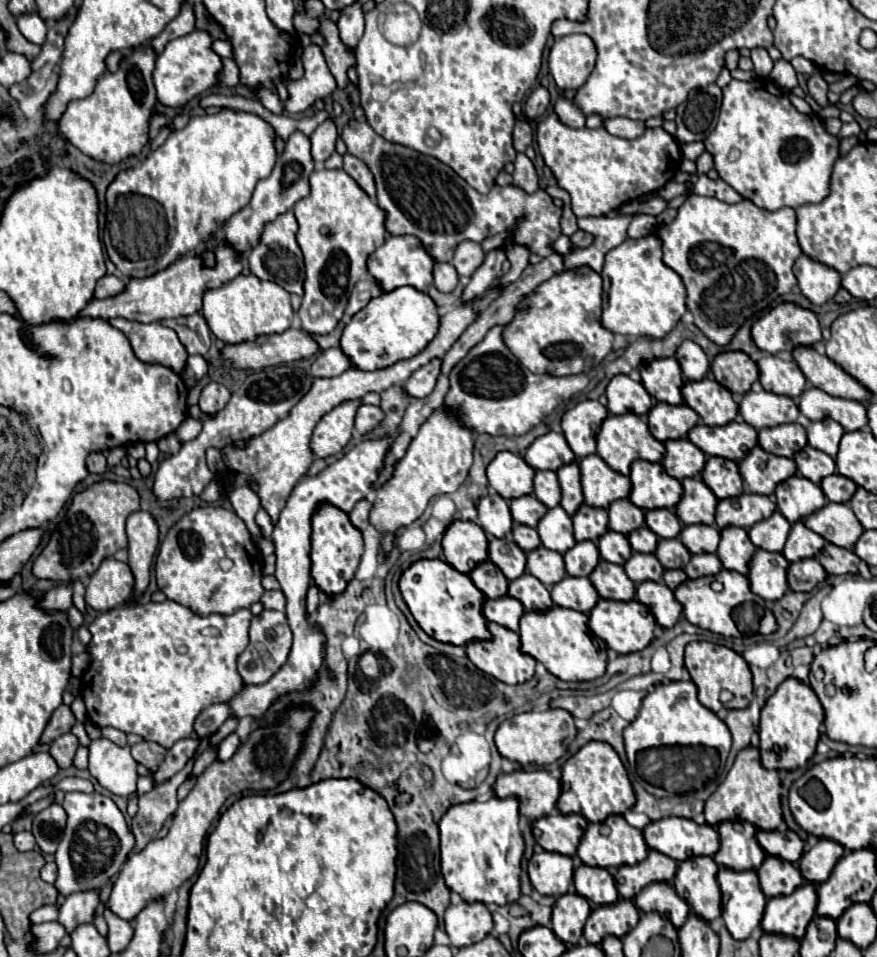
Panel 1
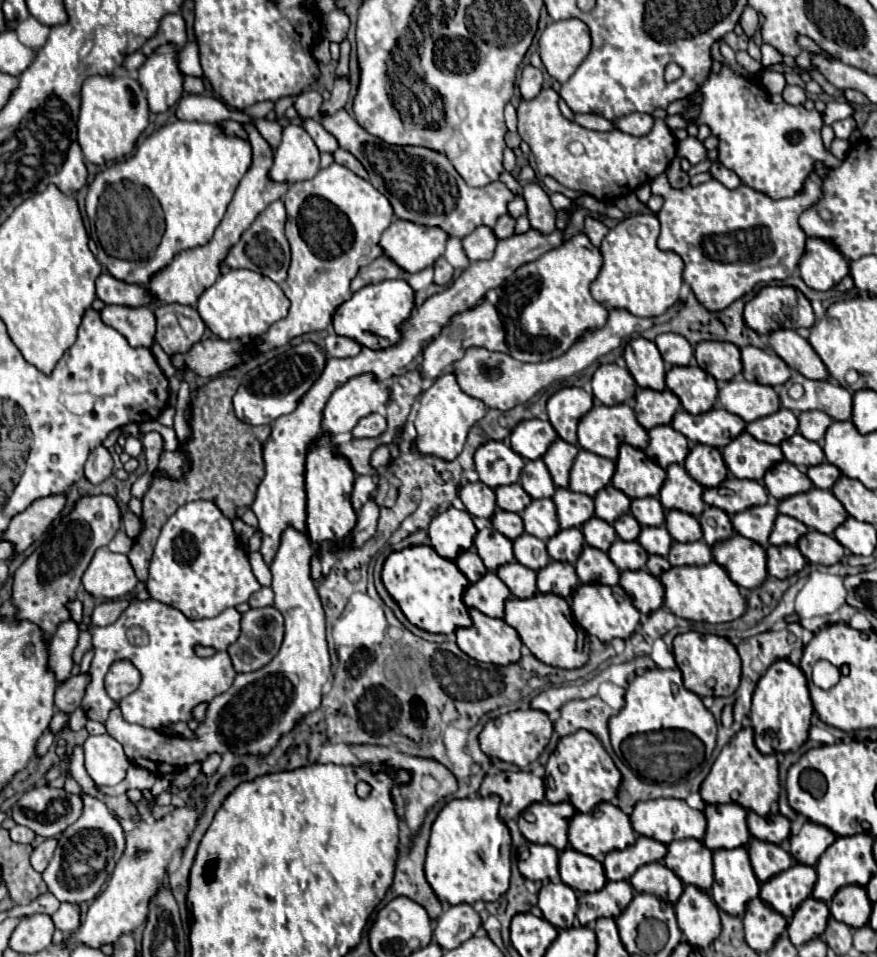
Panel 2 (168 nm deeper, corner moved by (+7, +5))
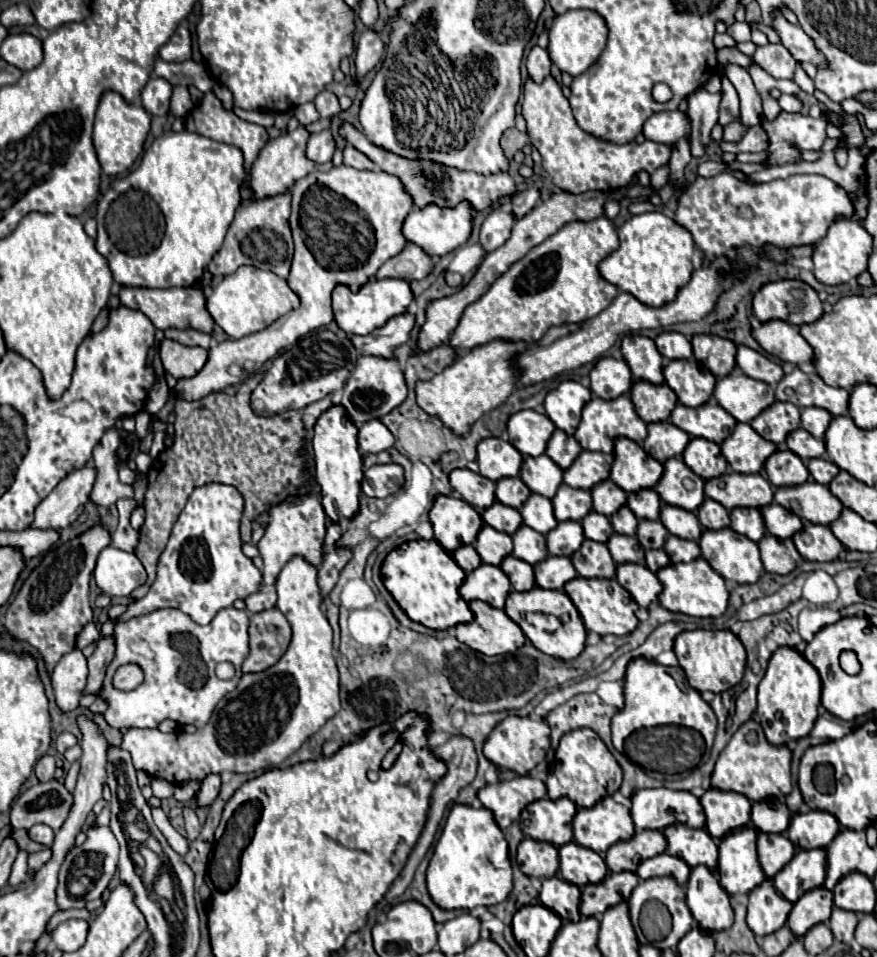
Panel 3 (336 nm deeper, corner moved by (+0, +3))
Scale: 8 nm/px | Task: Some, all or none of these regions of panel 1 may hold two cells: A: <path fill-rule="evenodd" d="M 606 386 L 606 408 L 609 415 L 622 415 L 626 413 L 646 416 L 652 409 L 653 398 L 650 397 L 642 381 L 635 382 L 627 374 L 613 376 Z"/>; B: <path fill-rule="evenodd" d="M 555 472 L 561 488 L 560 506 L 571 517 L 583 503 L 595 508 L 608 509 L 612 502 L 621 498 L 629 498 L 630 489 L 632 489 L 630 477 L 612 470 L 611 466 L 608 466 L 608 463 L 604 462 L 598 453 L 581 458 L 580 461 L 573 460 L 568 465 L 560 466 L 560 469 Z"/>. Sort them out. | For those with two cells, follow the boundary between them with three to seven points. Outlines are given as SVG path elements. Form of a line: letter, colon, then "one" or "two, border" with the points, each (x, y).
A: one
B: two, border (578, 461), (580, 489), (584, 502)

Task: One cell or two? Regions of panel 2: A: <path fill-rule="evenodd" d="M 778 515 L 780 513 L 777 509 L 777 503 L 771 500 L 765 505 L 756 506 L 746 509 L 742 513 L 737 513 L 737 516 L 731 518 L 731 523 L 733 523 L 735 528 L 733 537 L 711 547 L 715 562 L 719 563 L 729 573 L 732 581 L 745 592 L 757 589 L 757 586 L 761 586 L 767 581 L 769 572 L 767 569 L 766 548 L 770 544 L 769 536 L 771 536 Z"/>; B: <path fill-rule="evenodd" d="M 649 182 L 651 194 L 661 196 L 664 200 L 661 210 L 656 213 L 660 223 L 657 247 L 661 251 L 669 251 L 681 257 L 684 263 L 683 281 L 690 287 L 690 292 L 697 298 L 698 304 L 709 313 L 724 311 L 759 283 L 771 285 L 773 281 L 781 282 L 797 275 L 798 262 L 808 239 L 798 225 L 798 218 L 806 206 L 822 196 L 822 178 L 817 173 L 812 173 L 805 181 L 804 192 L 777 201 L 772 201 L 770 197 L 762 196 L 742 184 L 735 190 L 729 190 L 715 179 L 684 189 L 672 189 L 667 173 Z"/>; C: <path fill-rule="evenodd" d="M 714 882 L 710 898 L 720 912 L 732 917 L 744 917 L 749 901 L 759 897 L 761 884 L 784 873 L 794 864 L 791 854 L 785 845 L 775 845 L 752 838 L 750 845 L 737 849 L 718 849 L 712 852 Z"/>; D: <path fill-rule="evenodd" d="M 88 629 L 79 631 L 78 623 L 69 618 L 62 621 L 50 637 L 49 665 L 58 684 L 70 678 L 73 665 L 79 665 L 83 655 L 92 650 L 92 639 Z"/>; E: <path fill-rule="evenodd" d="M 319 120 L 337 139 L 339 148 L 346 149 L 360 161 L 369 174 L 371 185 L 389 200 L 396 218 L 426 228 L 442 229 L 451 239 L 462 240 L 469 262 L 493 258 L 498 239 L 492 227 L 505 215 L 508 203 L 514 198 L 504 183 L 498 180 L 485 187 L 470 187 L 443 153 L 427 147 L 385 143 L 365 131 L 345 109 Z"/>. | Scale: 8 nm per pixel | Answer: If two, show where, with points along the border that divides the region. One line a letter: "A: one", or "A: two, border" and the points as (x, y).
A: two, border (735, 532), (758, 542), (765, 548)
B: one
C: two, border (746, 847), (754, 875), (762, 883)
D: two, border (80, 631), (71, 655), (71, 660), (74, 664)
E: two, border (491, 228), (483, 225), (477, 226), (462, 240)

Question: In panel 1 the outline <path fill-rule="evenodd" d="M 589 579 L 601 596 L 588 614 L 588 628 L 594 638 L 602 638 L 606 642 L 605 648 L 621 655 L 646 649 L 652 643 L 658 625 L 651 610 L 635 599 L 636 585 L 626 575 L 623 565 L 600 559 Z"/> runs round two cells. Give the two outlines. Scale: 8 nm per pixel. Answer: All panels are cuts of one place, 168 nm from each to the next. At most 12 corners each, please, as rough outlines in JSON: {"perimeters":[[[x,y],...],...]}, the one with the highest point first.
{"perimeters":[[[600,559],[589,579],[602,598],[635,599],[623,565]],[[601,597],[588,628],[605,648],[646,649],[658,625],[637,599]]]}

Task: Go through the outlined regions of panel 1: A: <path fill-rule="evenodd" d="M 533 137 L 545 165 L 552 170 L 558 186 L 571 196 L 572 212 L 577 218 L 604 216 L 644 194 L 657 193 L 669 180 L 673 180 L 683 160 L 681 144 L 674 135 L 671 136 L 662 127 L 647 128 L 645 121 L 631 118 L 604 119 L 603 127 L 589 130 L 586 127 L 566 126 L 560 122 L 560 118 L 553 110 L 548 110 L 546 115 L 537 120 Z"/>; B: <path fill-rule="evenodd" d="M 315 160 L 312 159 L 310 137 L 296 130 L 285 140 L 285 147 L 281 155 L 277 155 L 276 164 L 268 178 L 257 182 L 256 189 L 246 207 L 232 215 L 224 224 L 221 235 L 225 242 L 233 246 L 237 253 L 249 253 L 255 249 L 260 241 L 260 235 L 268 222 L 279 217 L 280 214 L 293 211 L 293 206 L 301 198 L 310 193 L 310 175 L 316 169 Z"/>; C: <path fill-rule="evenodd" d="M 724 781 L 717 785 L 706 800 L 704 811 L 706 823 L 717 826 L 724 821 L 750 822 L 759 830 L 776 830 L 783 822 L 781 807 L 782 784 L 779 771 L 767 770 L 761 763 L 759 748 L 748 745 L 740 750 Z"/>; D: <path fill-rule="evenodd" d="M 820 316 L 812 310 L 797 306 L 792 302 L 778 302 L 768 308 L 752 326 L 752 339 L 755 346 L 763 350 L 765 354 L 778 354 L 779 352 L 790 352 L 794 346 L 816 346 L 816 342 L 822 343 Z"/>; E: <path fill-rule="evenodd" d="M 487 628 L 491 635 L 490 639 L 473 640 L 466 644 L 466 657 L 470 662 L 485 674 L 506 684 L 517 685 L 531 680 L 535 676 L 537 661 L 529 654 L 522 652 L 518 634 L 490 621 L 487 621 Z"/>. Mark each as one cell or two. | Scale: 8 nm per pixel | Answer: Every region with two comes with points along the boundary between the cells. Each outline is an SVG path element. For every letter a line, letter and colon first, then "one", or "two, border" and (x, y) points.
A: two, border (602, 127), (610, 133), (624, 138), (637, 137), (647, 128)
B: one
C: one
D: one
E: one

